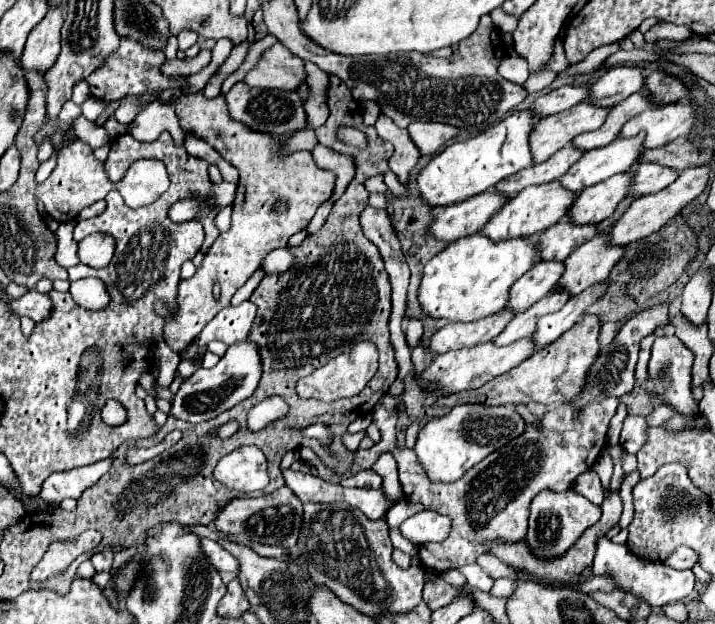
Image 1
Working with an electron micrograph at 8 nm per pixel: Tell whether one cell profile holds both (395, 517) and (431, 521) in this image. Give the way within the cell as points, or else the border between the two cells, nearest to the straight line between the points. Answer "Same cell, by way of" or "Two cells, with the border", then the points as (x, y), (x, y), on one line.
Two cells, with the border (399, 529), (399, 526), (409, 516), (413, 516), (413, 514), (417, 514), (417, 512), (424, 509)

